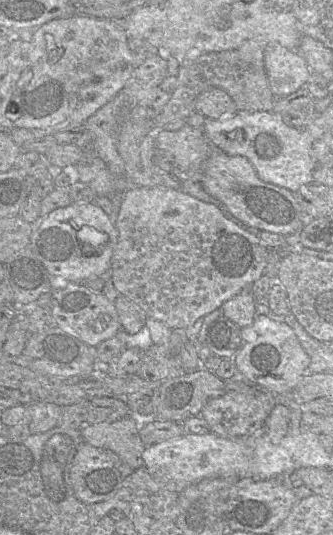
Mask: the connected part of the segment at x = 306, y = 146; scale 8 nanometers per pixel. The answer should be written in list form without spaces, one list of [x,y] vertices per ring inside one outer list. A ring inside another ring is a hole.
[[[273,109],[241,111],[237,116],[219,116],[214,125],[204,125],[203,135],[213,150],[247,158],[264,182],[291,192],[297,192],[313,182],[312,136],[306,127],[293,127],[285,123]]]

